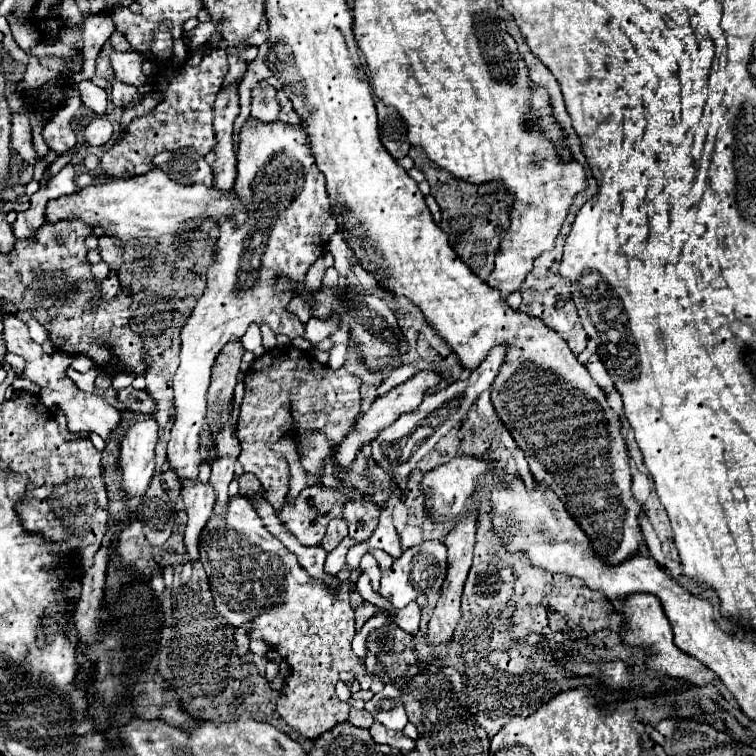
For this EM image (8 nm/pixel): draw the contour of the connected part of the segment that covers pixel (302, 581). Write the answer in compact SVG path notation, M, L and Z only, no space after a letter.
M235 495L229 499L229 511L223 517L211 517L207 521L207 529L203 529L203 537L199 541L201 547L201 563L209 577L215 611L233 627L243 627L251 623L249 637L265 641L273 651L283 655L283 661L291 667L287 677L287 691L277 699L277 713L303 737L315 739L337 723L351 723L355 727L371 727L373 717L369 711L357 711L349 703L339 701L335 695L335 685L339 681L341 671L365 673L365 663L353 653L353 609L349 605L347 583L343 581L339 591L331 591L321 581L313 579L297 561L297 557L263 525L255 507L245 501L245 497Z

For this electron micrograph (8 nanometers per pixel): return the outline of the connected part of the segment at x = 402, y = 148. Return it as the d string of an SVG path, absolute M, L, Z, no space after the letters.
M377 99L377 115L379 115L379 137L381 137L381 143L387 151L395 151L397 153L403 153L403 157L409 153L411 145L407 143L407 137L405 137L405 123L403 119L399 117L399 113L391 107L385 107L379 99Z

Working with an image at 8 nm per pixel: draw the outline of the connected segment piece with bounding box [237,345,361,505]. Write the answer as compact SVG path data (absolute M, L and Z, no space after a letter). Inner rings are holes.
M291 345L271 349L257 357L245 375L245 397L237 423L237 437L241 441L239 463L261 481L263 489L267 489L267 497L271 497L271 505L283 505L283 497L289 489L289 465L281 453L271 451L271 443L275 443L283 431L293 431L299 421L303 435L313 429L323 429L335 447L353 427L359 417L359 407L361 383L345 365L339 369L321 365L309 351L299 351ZM295 405L299 405L299 419Z

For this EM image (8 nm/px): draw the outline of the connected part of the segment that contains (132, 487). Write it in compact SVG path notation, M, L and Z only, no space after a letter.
M155 419L135 421L127 427L127 433L119 445L119 471L121 485L129 497L139 497L149 487L155 471L155 445Z

